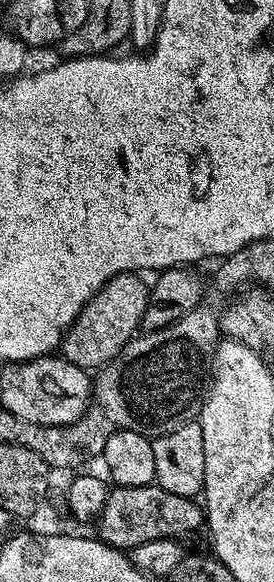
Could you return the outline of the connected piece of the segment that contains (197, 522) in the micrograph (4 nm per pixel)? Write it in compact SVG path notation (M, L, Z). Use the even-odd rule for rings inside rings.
M157 485L149 486L115 486L108 489L107 499L103 501L102 507L97 515L99 522L98 537L116 550L129 552L137 544L154 538L174 538L184 540L191 538L198 530L202 531L205 526L205 510L198 501L182 498L176 494L165 492Z

